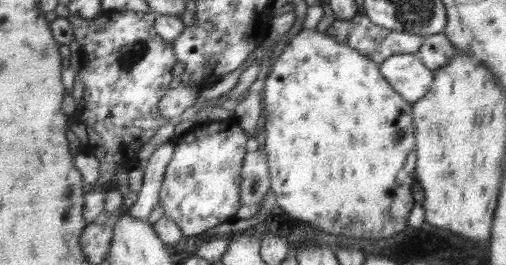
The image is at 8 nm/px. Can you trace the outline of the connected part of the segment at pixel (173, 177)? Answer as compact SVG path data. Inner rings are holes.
M233 120L208 121L172 142L174 152L165 170L159 204L163 205L164 215L179 225L182 237L199 236L241 209L238 193L243 158L247 153L245 133Z

